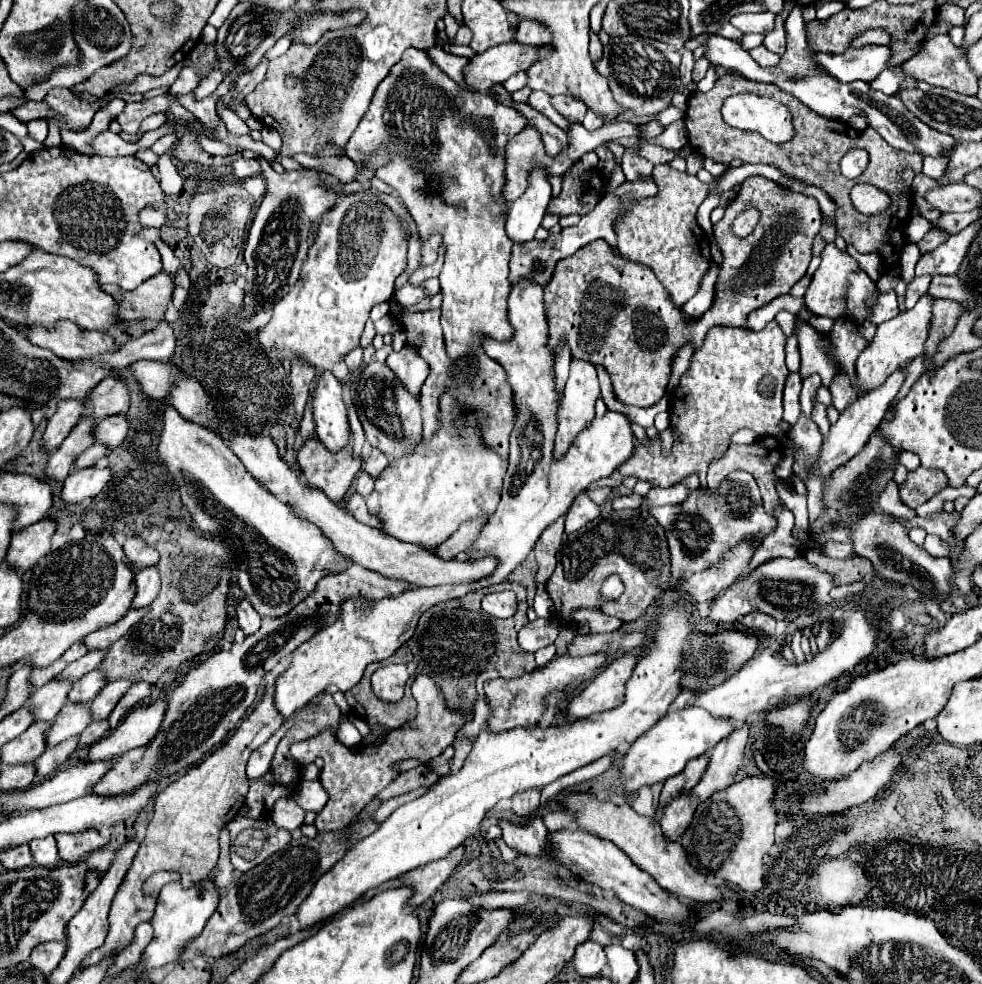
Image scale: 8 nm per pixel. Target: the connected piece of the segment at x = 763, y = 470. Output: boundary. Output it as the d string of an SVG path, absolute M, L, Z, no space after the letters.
M761 437L761 439L757 439L757 441L751 443L751 445L731 445L731 447L725 451L723 457L719 457L717 461L713 461L713 463L709 465L707 485L709 485L709 489L717 489L717 487L727 479L729 473L739 471L739 469L749 471L749 473L757 479L757 485L759 485L759 489L761 489L761 497L763 497L763 507L765 507L765 511L767 511L769 515L775 515L775 507L783 507L783 505L785 505L785 503L781 501L779 493L777 493L777 485L783 483L789 491L793 491L793 485L791 485L789 481L777 477L777 473L775 473L775 469L777 469L777 465L781 463L781 459L783 459L783 451L781 451L781 443L777 441L777 437Z

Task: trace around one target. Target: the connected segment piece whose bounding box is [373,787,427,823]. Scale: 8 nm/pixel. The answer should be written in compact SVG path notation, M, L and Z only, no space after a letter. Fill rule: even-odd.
M427 787L425 789L417 789L417 791L413 791L413 793L405 793L405 795L399 795L399 797L393 797L393 799L389 799L389 801L385 801L375 813L373 813L373 819L377 819L379 823L383 823L397 807L401 807L401 805L405 805L405 803L409 803L409 801L413 801L417 795L423 795L427 791Z

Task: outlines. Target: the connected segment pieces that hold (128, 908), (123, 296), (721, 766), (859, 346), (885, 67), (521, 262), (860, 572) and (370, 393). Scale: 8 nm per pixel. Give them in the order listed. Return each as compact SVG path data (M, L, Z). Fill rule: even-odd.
M267 689L263 699L255 705L253 713L241 723L235 735L221 749L217 749L203 763L193 767L187 775L179 777L157 795L147 835L139 845L129 873L125 875L125 885L117 891L117 897L111 905L109 941L105 941L105 949L113 949L113 945L121 945L121 949L125 949L133 939L135 927L141 921L149 921L153 917L157 901L155 897L147 897L143 893L143 883L149 875L155 871L173 869L181 873L183 885L191 887L211 873L219 859L219 833L223 825L239 813L249 791L249 779L245 775L247 761L251 753L281 727L281 723L281 715L277 709L273 709L273 691Z
M157 273L149 281L141 283L133 291L125 291L119 285L103 285L111 297L115 297L121 305L121 319L155 319L161 321L165 311L173 299L175 291L175 275L173 273Z
M743 725L733 731L733 737L727 737L725 741L721 741L721 745L717 745L717 749L713 749L707 771L703 773L701 781L691 789L691 795L697 795L699 803L707 801L713 793L723 791L735 783L733 777L743 759L747 737L749 729L747 725Z
M840 317L834 321L833 330L825 337L821 337L819 331L815 331L807 321L799 323L799 329L797 329L797 339L799 339L799 351L801 351L801 377L809 377L813 373L821 375L823 379L823 387L829 389L831 381L837 377L837 375L847 375L851 379L853 385L857 385L857 373L855 373L855 363L857 363L857 357L861 355L861 351L869 345L865 341L865 337L859 333L858 326L851 320L847 320L844 317ZM827 347L831 347L831 353L825 353Z
M865 45L861 49L849 49L841 55L819 53L815 59L817 59L817 65L821 65L827 73L831 73L833 77L837 77L843 83L851 83L857 79L871 83L883 71L891 71L891 73L899 75L903 81L913 79L911 75L905 73L903 63L889 65L891 57L893 57L893 51L889 47Z
M625 181L621 187L607 191L601 201L595 205L595 209L587 215L583 215L583 219L579 221L579 225L575 227L565 227L559 235L549 235L545 241L527 241L527 243L515 243L513 245L513 255L511 255L511 263L509 263L509 281L517 283L517 277L533 277L533 281L537 281L539 285L545 285L545 281L549 281L553 267L559 259L565 259L569 255L573 255L579 247L595 241L595 239L605 239L609 241L609 245L617 245L617 235L613 233L613 221L617 217L617 213L621 213L621 205L625 199L641 199L641 197L653 197L657 195L657 185L655 183L645 183L645 181Z
M807 551L803 557L811 565L829 573L833 577L835 585L849 585L853 581L861 581L867 573L875 573L873 563L859 555L853 555L847 559L833 559L833 557L823 555L821 551Z
M377 361L369 363L367 367L361 369L361 375L351 383L351 395L353 395L357 413L359 413L359 421L363 423L363 429L365 429L365 437L377 449L371 449L371 453L367 455L365 465L363 465L365 473L359 473L359 477L355 479L355 491L359 495L353 493L345 501L345 509L357 521L361 521L369 527L379 527L379 519L367 513L363 497L369 497L369 493L373 491L373 479L377 479L389 467L389 459L393 461L393 459L413 455L413 449L421 441L421 407L419 407L417 397L409 397L409 393L405 393L405 389L401 389L401 383L397 381L397 377L393 377L393 371L385 363L377 363Z

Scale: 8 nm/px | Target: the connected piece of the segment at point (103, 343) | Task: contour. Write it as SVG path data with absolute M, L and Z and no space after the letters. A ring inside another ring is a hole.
M69 321L57 325L53 331L43 329L39 325L27 327L29 341L33 345L39 345L43 349L51 349L57 357L69 359L69 361L81 361L91 359L95 355L105 355L117 351L117 343L107 333L97 331L81 331L77 325L71 325Z

